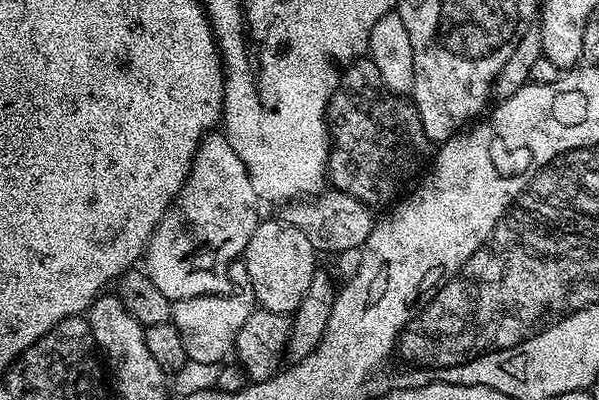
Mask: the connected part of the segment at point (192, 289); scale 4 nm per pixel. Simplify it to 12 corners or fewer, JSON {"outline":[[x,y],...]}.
{"outline":[[223,133],[206,134],[142,266],[173,303],[229,293],[262,221]]}

